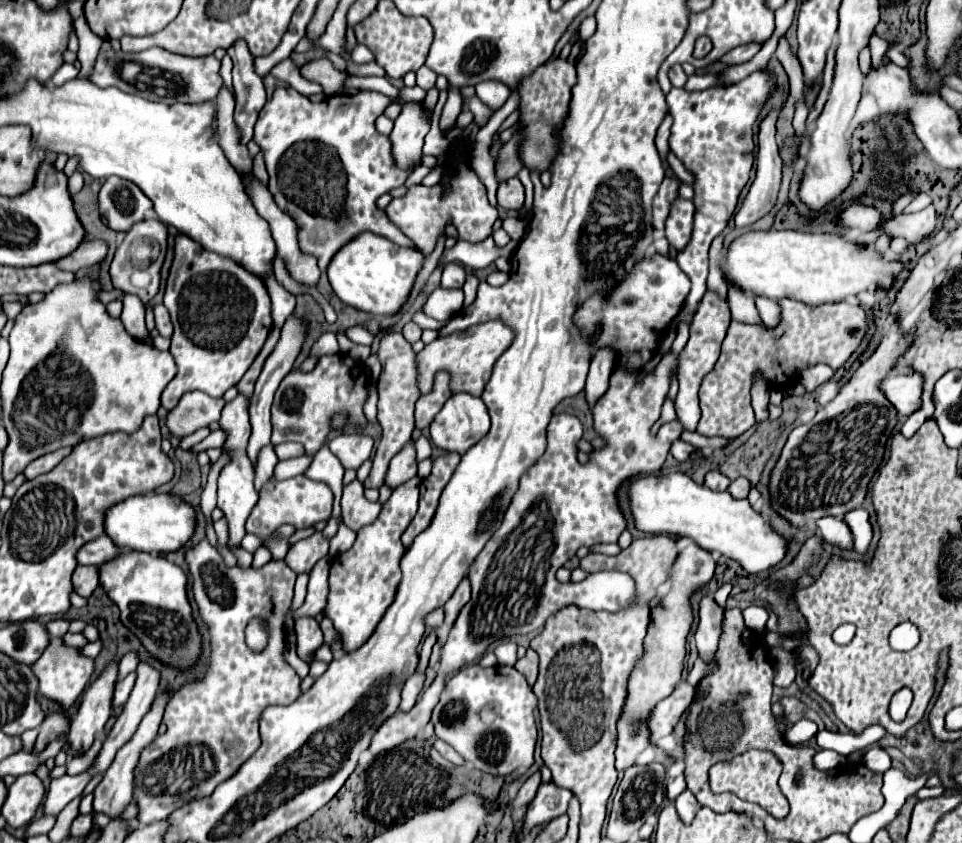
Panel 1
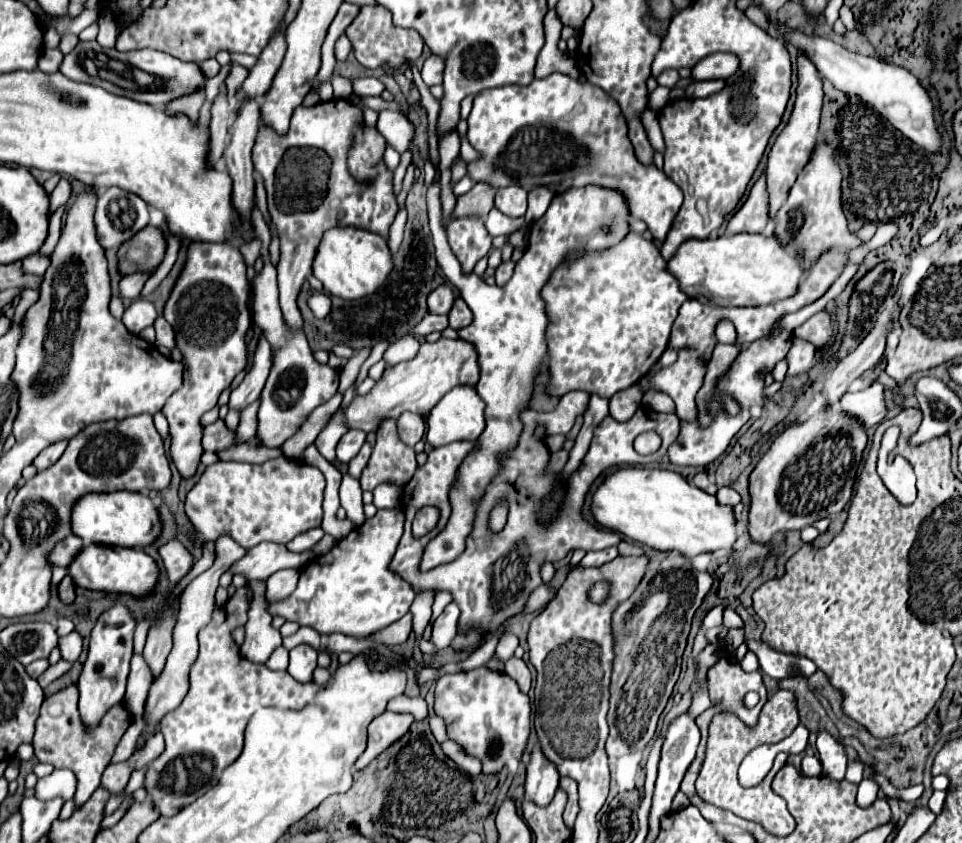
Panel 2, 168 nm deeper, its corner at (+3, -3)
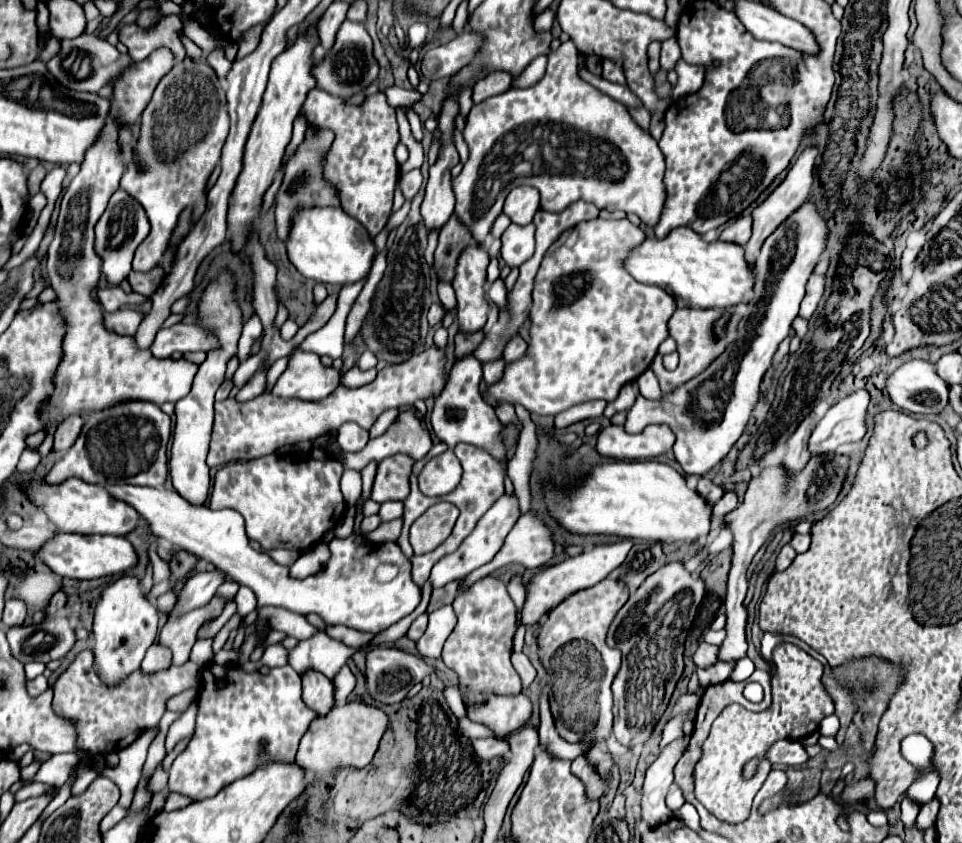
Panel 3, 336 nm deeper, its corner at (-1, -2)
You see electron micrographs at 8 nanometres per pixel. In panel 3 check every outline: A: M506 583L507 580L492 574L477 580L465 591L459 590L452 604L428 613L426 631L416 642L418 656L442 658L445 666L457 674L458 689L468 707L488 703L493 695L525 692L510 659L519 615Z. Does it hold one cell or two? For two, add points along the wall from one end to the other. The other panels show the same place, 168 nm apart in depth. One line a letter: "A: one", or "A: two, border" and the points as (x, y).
A: two, border (452, 604), (456, 615), (456, 622), (442, 645), (440, 657)

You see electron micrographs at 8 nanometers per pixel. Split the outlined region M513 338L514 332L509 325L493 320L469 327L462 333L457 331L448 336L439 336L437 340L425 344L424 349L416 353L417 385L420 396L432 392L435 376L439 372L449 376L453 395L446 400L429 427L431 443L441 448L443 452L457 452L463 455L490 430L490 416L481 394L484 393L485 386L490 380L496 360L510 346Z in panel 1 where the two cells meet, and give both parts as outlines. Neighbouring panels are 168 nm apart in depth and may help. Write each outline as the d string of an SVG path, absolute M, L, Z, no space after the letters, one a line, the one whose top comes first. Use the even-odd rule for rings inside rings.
M490 321L469 327L468 330L452 332L448 336L439 336L437 340L425 344L424 349L416 353L417 385L420 396L432 392L435 376L444 372L449 376L449 385L453 394L467 393L481 397L496 360L500 358L514 338L509 325L500 321Z
M467 393L453 394L430 423L429 439L433 445L441 448L445 453L457 452L463 455L487 434L490 425L490 416L482 397L471 396Z

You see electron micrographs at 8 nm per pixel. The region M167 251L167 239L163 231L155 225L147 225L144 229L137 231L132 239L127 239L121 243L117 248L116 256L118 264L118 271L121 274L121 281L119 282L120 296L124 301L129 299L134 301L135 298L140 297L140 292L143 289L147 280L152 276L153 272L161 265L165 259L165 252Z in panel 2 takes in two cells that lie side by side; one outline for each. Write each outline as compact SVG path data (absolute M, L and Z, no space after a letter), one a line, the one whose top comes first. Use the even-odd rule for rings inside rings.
M149 224L117 248L119 274L121 277L127 277L131 273L156 271L165 259L166 251L167 239L163 231Z
M154 271L131 273L131 275L127 275L127 277L122 277L123 279L119 282L119 290L123 300L126 301L129 299L130 301L134 301L135 298L139 298L141 290L153 272Z

